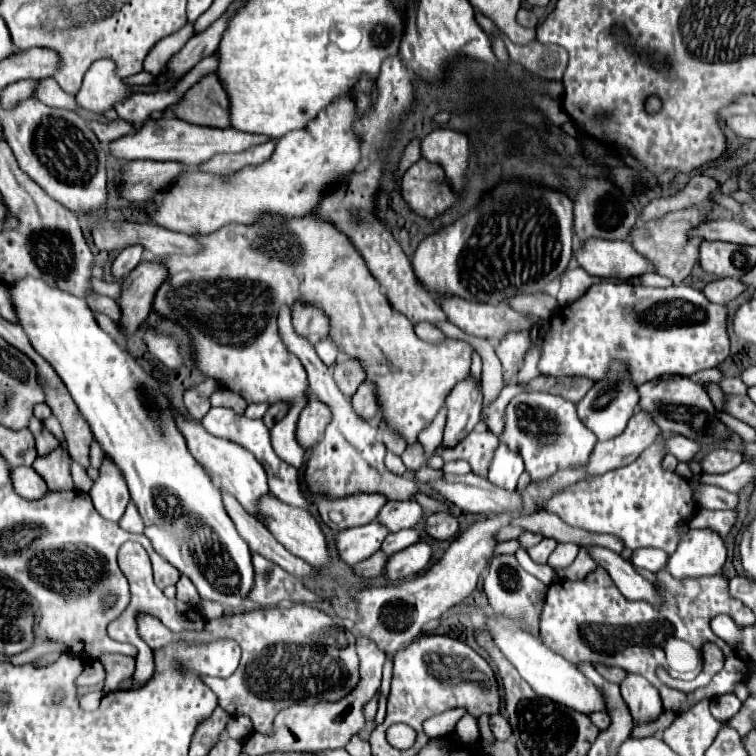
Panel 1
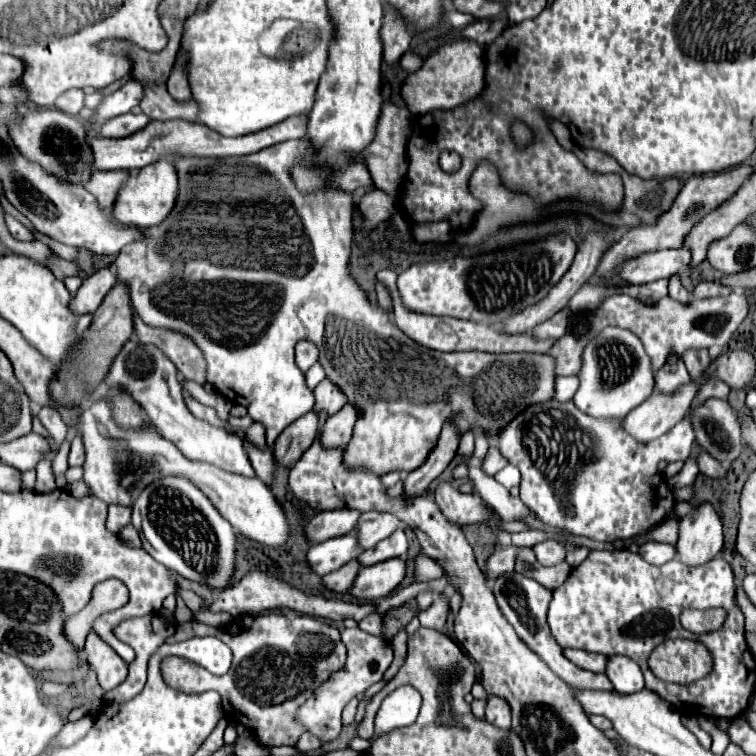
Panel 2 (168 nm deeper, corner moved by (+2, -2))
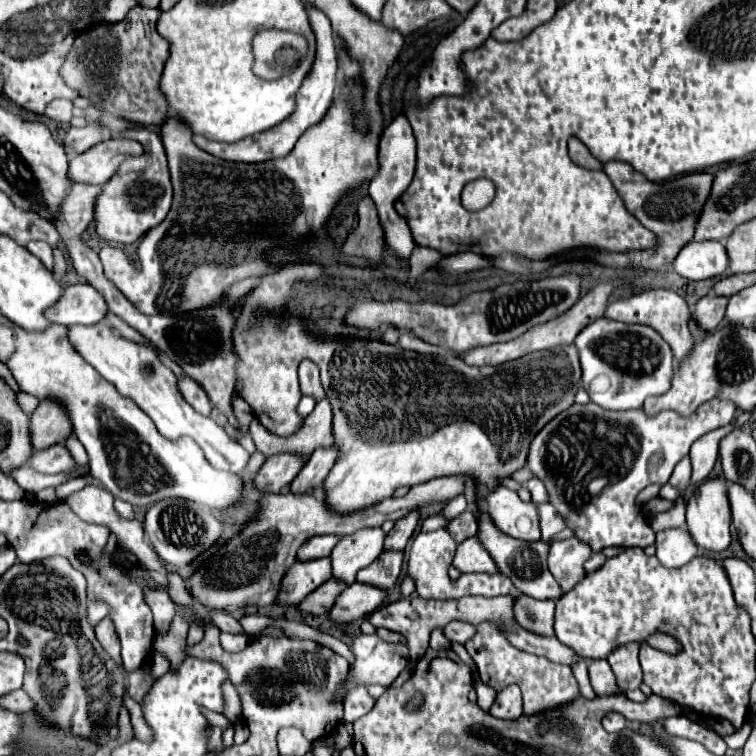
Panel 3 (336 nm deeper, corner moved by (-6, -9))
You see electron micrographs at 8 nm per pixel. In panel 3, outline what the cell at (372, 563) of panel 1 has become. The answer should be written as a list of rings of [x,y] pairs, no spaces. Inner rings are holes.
[[[328,579],[326,583],[322,583],[316,591],[312,591],[300,605],[300,611],[312,613],[312,615],[322,615],[326,611],[330,611],[330,607],[334,605],[334,599],[340,595],[340,591],[344,589],[344,583],[338,583],[334,579]]]

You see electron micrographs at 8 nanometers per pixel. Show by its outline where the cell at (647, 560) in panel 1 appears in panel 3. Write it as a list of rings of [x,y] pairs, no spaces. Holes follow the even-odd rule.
[[[664,529],[656,533],[656,557],[664,567],[682,567],[698,553],[686,529]]]

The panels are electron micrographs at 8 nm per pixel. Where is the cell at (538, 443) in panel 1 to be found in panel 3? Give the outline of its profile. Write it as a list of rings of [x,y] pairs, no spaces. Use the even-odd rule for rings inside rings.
[[[712,399],[702,403],[692,415],[682,417],[674,411],[660,411],[660,415],[644,415],[642,409],[636,411],[604,411],[594,403],[578,405],[556,415],[532,441],[528,467],[538,479],[544,481],[550,503],[566,519],[570,529],[576,529],[576,537],[592,547],[592,551],[602,551],[604,547],[648,547],[652,545],[654,531],[650,529],[642,509],[634,507],[636,495],[652,485],[666,485],[676,463],[688,455],[692,443],[704,433],[728,425],[736,413],[732,401]]]

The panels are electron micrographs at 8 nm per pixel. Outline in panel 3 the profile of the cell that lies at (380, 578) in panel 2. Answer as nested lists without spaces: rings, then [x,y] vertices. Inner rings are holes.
[[[356,581],[336,597],[336,603],[330,611],[330,621],[352,623],[356,619],[362,619],[372,611],[376,611],[382,605],[384,597],[386,597],[386,591],[380,591],[376,587],[368,587]]]

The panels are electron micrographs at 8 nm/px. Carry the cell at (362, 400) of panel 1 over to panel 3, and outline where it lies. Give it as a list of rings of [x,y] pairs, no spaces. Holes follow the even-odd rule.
[[[334,447],[316,449],[308,459],[308,463],[302,467],[302,471],[296,475],[296,479],[290,483],[290,491],[304,493],[304,491],[312,491],[312,487],[322,485],[322,481],[326,479],[326,475],[330,473],[336,461],[336,455],[338,453]]]

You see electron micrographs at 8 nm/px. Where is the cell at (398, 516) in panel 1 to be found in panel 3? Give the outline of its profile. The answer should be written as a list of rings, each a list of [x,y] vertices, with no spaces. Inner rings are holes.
[[[360,529],[352,535],[340,537],[340,543],[332,549],[332,577],[346,585],[356,581],[356,573],[368,567],[384,547],[384,531],[376,529]]]

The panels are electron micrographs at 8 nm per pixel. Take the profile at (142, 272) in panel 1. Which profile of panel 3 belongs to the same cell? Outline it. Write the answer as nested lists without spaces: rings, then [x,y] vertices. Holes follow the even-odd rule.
[[[50,399],[40,401],[36,411],[30,417],[30,439],[32,451],[48,449],[56,443],[64,443],[72,435],[72,425],[64,409]]]

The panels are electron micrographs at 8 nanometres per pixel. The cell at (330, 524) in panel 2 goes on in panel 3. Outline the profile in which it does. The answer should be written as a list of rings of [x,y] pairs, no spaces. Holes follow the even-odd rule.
[[[318,535],[308,539],[300,551],[296,553],[298,561],[314,561],[314,559],[322,559],[322,557],[330,557],[330,551],[334,549],[334,545],[340,541],[340,537],[336,535]]]

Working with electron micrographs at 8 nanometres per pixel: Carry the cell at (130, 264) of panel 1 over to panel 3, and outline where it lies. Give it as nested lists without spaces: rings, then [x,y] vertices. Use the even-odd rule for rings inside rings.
[[[88,283],[84,285],[70,285],[64,289],[64,295],[60,295],[60,299],[48,309],[44,311],[44,315],[48,315],[50,323],[60,323],[60,325],[92,325],[98,323],[100,319],[104,319],[106,315],[106,301],[102,299],[102,295]]]

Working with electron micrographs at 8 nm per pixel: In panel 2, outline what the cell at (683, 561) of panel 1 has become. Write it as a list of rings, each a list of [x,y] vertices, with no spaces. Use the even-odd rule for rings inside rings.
[[[710,504],[698,506],[690,516],[680,518],[680,538],[676,542],[676,558],[696,568],[714,560],[724,544],[722,520]]]

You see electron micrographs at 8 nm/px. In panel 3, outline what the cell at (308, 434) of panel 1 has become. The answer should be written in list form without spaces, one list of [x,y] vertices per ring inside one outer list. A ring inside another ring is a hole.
[[[278,453],[264,461],[262,469],[254,477],[254,485],[264,493],[280,493],[304,467],[306,459],[298,455]]]

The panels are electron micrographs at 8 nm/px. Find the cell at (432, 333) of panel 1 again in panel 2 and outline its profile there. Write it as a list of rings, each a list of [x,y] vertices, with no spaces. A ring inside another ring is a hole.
[[[468,430],[462,438],[460,438],[460,448],[458,448],[458,456],[470,456],[474,450],[474,432]]]

